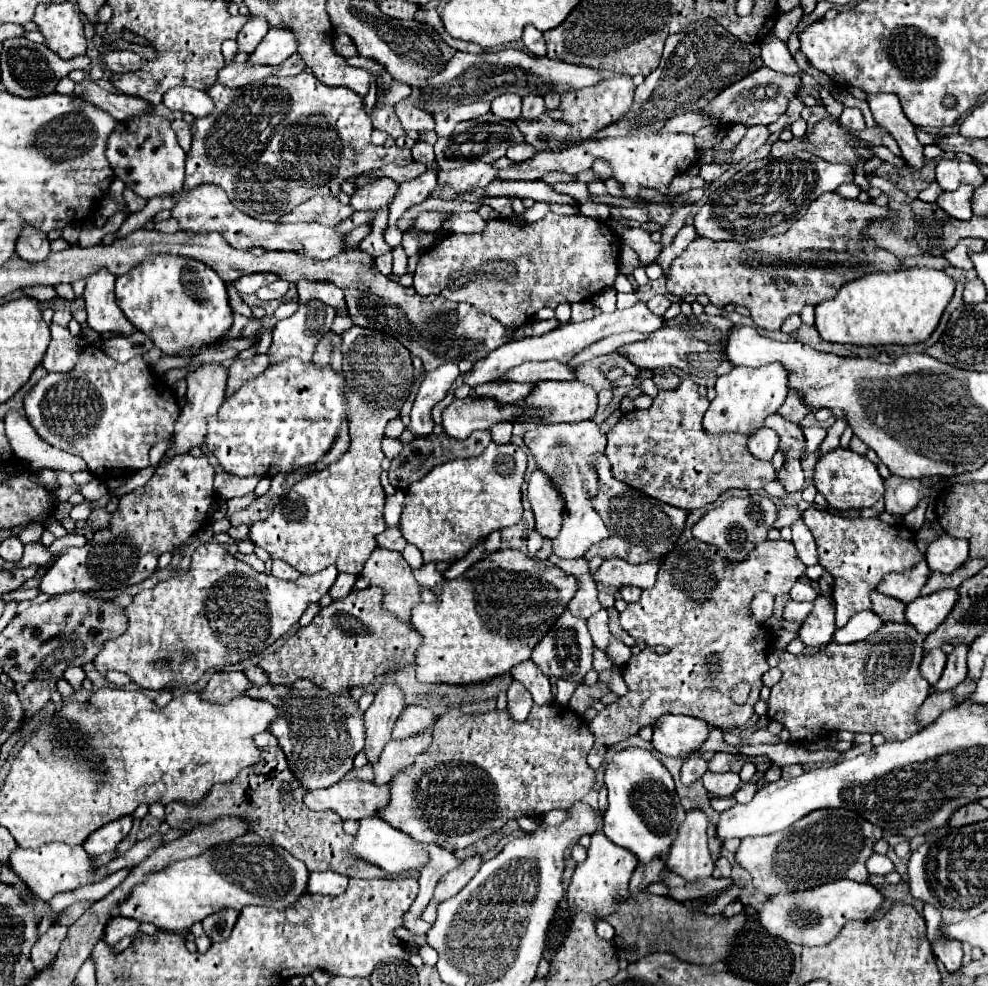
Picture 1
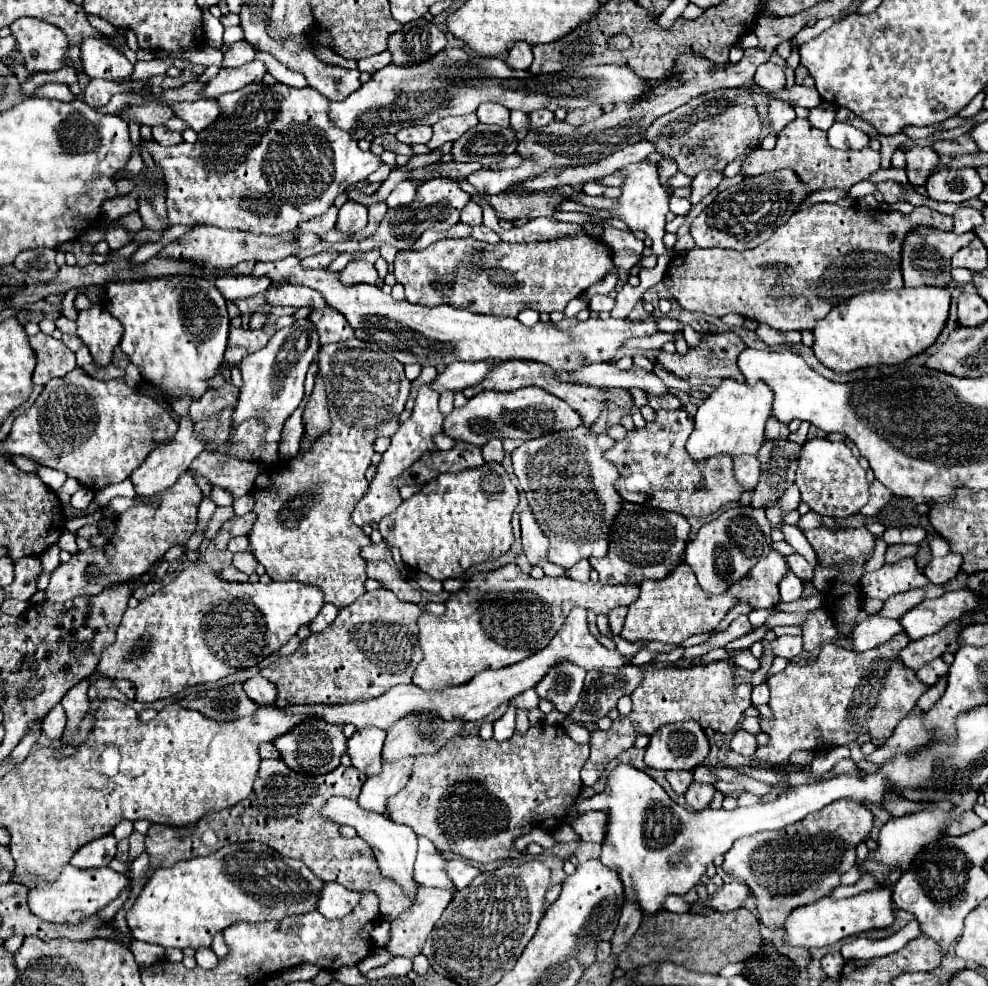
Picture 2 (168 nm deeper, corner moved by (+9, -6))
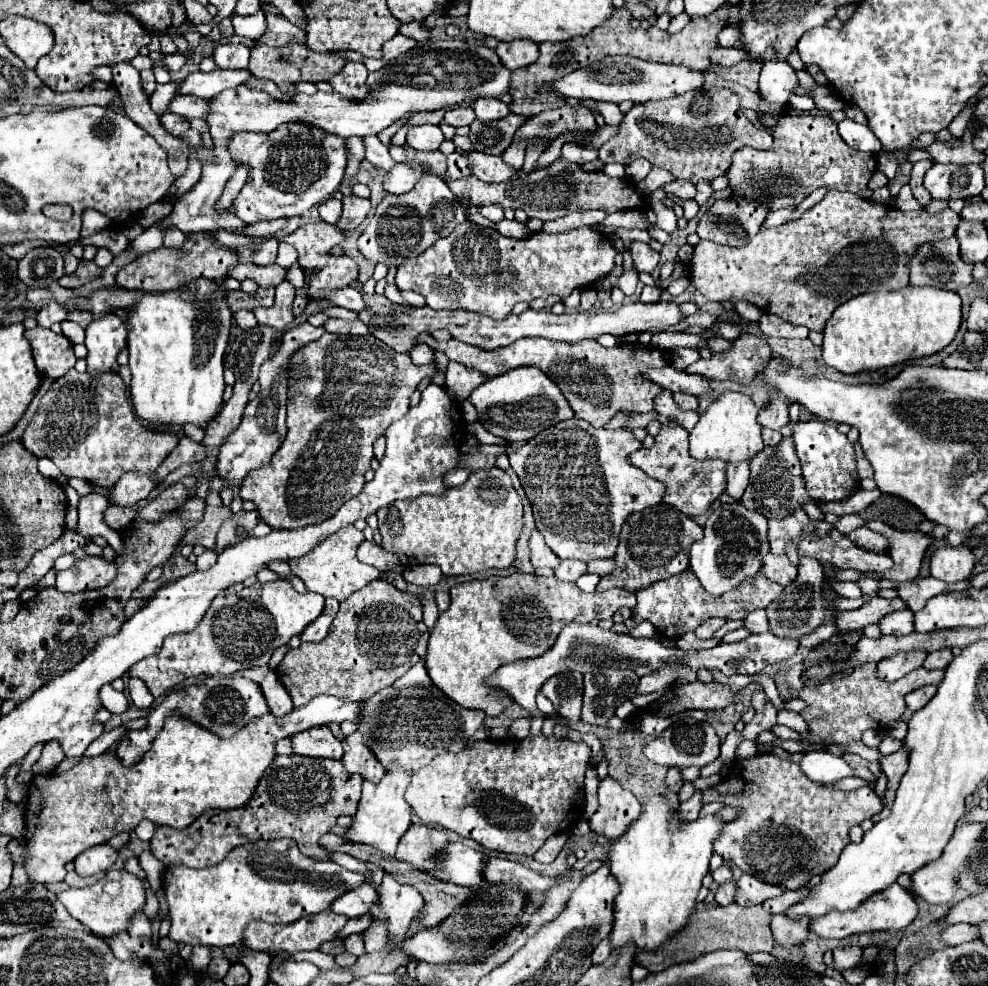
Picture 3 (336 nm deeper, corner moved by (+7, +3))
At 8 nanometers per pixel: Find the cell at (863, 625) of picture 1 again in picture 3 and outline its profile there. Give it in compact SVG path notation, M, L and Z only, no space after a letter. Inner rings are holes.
M908 608L890 612L878 622L878 626L880 626L882 634L894 634L894 636L910 634L910 632L914 632L914 614Z

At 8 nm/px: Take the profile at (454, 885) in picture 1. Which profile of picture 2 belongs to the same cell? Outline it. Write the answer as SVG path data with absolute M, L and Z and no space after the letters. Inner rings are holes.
M420 887L416 901L390 923L390 941L386 943L390 957L414 959L420 955L428 933L434 929L434 923L440 919L450 899L452 893L448 891Z

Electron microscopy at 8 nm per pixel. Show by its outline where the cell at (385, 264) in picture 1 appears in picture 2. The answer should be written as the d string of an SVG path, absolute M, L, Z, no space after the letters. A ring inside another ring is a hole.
M350 261L340 271L340 283L342 285L356 285L356 283L378 283L378 273L372 263L368 261Z

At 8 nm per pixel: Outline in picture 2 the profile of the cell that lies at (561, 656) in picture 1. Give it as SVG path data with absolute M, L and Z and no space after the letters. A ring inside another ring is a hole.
M564 661L556 665L556 669L548 671L544 681L536 685L536 693L540 699L552 701L556 711L568 715L578 703L584 675L586 675L584 669L580 669L578 665L572 665L570 661Z

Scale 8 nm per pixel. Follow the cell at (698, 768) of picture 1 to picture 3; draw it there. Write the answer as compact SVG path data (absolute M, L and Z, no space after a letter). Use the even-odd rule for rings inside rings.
M668 768L666 784L668 784L674 792L678 792L678 790L680 790L680 786L684 784L684 780L682 780L682 770L678 770L678 768Z

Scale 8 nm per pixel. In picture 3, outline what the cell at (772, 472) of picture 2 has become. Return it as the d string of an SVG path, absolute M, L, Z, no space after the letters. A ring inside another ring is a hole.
M782 438L782 442L778 446L764 448L762 452L758 452L758 456L754 456L754 460L750 462L750 472L752 472L750 486L746 488L746 492L742 496L742 504L750 510L764 514L768 520L786 516L788 512L804 506L810 500L810 496L804 488L800 460L796 456L792 438Z

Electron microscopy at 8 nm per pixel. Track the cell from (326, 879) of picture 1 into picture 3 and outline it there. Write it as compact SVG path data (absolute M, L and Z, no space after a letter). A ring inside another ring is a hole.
M360 884L358 888L338 896L338 900L334 900L330 910L336 914L344 914L348 918L358 918L358 916L368 912L370 904L376 898L378 898L378 894L376 894L376 888L372 884Z

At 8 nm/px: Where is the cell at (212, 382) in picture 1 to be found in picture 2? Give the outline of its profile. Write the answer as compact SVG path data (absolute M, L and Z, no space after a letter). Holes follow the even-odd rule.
M184 417L180 421L180 429L178 433L174 435L174 439L166 445L158 445L158 449L154 449L150 453L150 457L130 475L130 481L134 483L134 489L136 489L136 495L144 495L144 497L152 497L156 493L162 493L166 491L168 487L172 487L178 477L188 471L190 463L194 461L194 457L198 457L202 451L206 449L206 445L194 435L194 423L190 417Z

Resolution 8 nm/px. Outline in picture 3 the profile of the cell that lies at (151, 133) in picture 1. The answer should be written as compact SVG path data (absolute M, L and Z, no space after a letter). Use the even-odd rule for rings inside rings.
M164 228L164 246L166 248L182 248L182 242L186 238L184 232L180 232L178 228Z

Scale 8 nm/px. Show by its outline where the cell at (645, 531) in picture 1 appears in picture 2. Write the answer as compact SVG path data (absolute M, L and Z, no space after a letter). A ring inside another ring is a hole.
M624 503L624 509L616 517L610 531L610 549L602 559L590 559L590 565L598 571L604 585L640 585L646 579L664 579L672 569L682 565L684 549L690 535L690 525L682 515L652 509L646 505ZM630 553L630 555L626 555ZM624 557L630 557L624 559Z

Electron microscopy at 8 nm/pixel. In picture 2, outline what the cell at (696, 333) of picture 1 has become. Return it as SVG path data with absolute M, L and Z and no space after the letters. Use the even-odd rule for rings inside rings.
M708 333L708 335L702 335L702 343L696 349L688 349L688 353L682 357L678 353L664 353L662 349L658 349L658 351L654 351L654 359L682 379L700 377L700 379L710 379L712 383L720 383L722 379L736 379L742 383L744 375L740 373L736 359L744 349L746 349L746 345L736 333L718 333L718 335Z

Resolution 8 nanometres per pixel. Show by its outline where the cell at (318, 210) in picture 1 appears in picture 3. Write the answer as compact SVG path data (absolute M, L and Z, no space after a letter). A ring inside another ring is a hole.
M328 198L326 202L322 202L322 204L318 206L318 214L320 214L320 218L322 218L324 222L334 224L334 222L340 218L340 214L342 214L342 202L336 200L336 198Z

